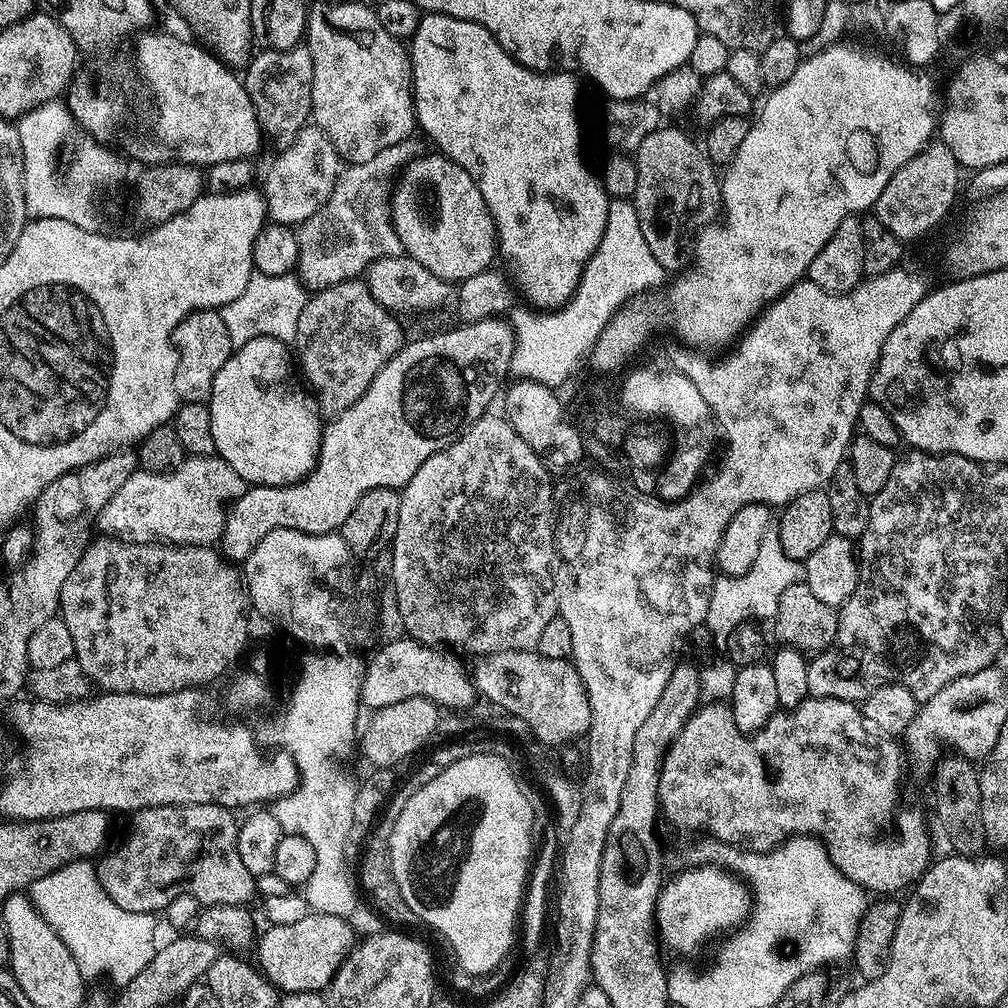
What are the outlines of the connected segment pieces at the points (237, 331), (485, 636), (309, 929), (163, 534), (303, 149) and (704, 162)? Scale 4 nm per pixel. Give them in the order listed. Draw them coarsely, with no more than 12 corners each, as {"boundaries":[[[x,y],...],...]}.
{"boundaries":[[[256,272],[219,311],[234,348],[295,341],[310,292]],[[479,416],[400,492],[405,633],[527,652],[553,473]],[[343,916],[265,927],[255,963],[281,993],[320,992],[354,947]],[[221,456],[133,472],[105,537],[212,546],[246,490]],[[315,122],[264,176],[273,224],[299,226],[330,198],[338,150]],[[682,129],[634,149],[630,201],[650,254],[684,243],[721,215],[717,169]]]}

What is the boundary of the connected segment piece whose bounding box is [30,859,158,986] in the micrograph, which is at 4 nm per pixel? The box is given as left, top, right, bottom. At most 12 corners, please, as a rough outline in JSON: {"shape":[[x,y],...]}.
{"shape":[[87,859],[30,885],[86,978],[129,984],[156,919],[124,910]]}

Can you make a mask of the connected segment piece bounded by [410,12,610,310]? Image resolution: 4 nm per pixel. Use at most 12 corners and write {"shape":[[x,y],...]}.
{"shape":[[441,12],[419,131],[476,179],[519,295],[560,309],[606,229],[577,77]]}

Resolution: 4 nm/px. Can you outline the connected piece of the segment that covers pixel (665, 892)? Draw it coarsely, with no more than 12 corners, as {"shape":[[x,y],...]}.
{"shape":[[715,864],[669,875],[656,900],[659,943],[692,956],[739,929],[748,885]]}

